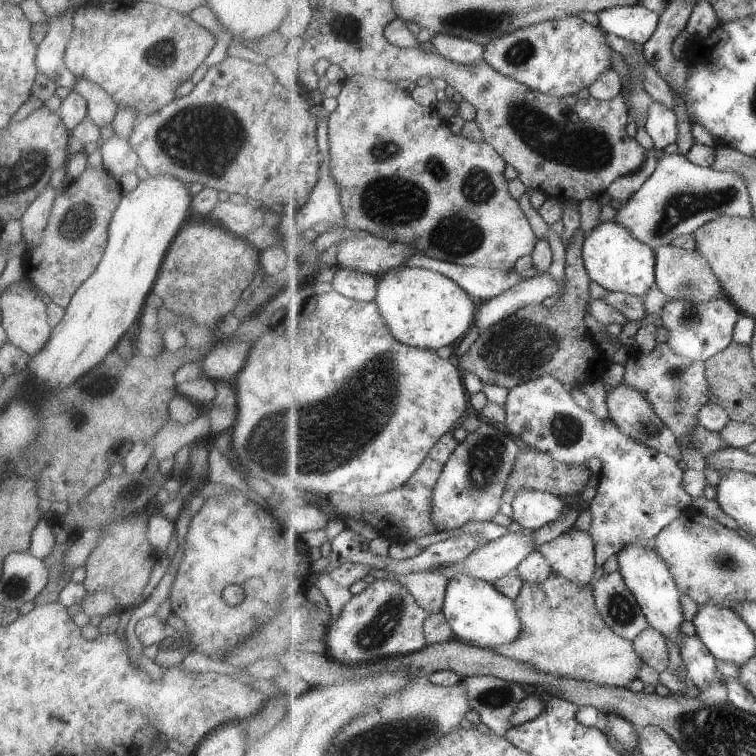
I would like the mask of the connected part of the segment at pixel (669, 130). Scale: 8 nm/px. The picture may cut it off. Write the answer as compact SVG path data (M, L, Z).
M654 99L647 108L647 118L643 127L656 150L662 150L665 146L677 142L675 112Z

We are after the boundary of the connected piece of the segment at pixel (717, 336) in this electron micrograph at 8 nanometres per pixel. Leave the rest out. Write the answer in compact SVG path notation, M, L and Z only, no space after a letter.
M719 297L701 304L691 304L673 299L662 309L662 326L670 333L668 344L682 358L706 362L719 352L725 351L734 342L734 331L742 318L729 297Z

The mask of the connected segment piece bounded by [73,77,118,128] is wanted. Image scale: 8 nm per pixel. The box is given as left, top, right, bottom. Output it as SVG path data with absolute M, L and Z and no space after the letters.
M75 77L73 91L86 101L86 116L98 127L111 123L118 107L97 84Z

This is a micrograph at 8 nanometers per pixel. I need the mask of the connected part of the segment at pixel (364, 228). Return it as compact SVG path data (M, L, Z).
M355 76L343 82L342 90L337 97L338 108L329 116L330 118L330 172L333 181L336 183L340 202L346 215L337 224L352 229L355 233L370 234L397 243L408 245L414 252L424 253L427 257L446 261L465 267L482 267L501 271L510 271L515 262L522 256L532 255L538 242L531 227L527 214L523 212L521 204L511 198L509 184L505 178L505 166L507 162L501 154L491 147L486 141L471 142L465 140L461 135L455 135L445 121L439 115L437 106L425 107L419 104L412 94L399 90L393 82L380 80L374 77Z

